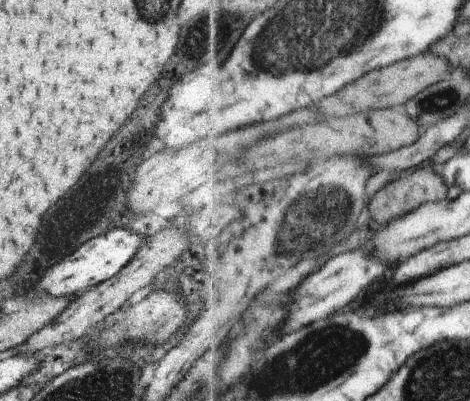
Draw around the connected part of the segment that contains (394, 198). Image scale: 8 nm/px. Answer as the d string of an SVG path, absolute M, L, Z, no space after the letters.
M435 165L417 169L411 174L401 176L378 191L368 205L369 218L376 226L386 226L397 218L404 217L422 205L443 201L448 198L449 184L440 174L440 168Z

